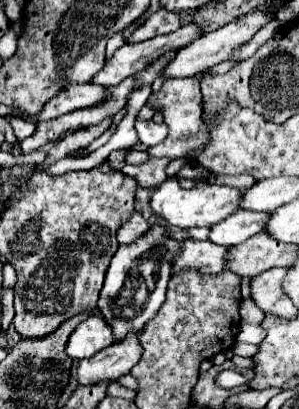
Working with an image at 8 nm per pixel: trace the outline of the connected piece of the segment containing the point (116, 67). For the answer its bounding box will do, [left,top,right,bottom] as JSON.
[91,25,199,87]

